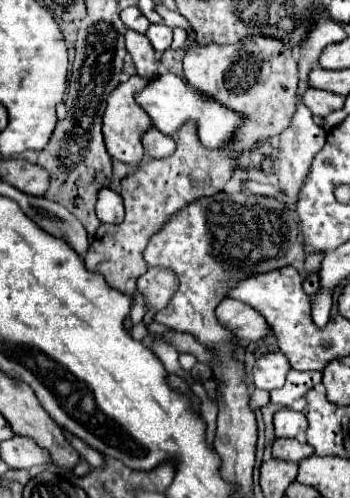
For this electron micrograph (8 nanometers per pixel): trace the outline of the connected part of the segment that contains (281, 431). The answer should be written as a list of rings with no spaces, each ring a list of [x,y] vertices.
[[[281,409],[275,413],[275,435],[277,437],[295,437],[297,433],[307,429],[307,419],[303,413],[293,409]]]

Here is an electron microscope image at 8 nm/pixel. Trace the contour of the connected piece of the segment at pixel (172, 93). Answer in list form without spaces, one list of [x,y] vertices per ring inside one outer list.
[[[161,73],[153,77],[147,87],[135,95],[135,101],[153,119],[153,125],[171,137],[177,133],[177,127],[181,127],[181,123],[193,119],[199,127],[199,139],[205,143],[205,147],[221,147],[221,143],[229,143],[229,139],[233,139],[233,131],[237,131],[237,123],[241,123],[241,117],[233,115],[233,111],[225,111],[225,107],[219,103],[197,95],[197,91],[189,89],[187,83],[175,73]]]

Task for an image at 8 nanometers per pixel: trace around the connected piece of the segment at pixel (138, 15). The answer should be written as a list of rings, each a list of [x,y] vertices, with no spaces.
[[[127,7],[121,11],[121,21],[125,23],[127,29],[133,29],[137,33],[145,33],[149,27],[149,21],[143,17],[139,7]]]

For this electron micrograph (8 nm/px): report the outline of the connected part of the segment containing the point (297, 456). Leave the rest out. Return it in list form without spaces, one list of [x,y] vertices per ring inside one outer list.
[[[277,439],[273,443],[273,457],[275,459],[283,459],[283,461],[291,461],[291,463],[299,463],[305,457],[311,457],[315,453],[315,449],[307,443],[299,443],[297,439]]]

